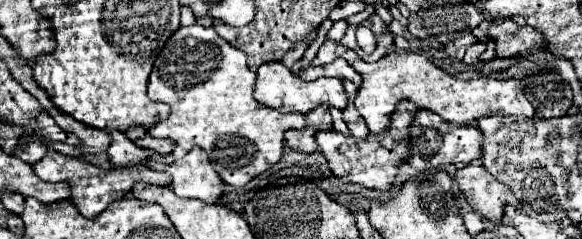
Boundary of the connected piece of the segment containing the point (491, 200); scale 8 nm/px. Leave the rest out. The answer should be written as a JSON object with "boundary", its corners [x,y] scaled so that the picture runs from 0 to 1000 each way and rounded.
{"boundary":[[[802,686],[782,720],[782,762],[792,795],[792,812],[802,828],[806,862],[816,887],[826,887],[844,929],[857,929],[864,904],[864,862],[878,854],[888,862],[885,812],[847,745],[833,711],[833,695]]]}

